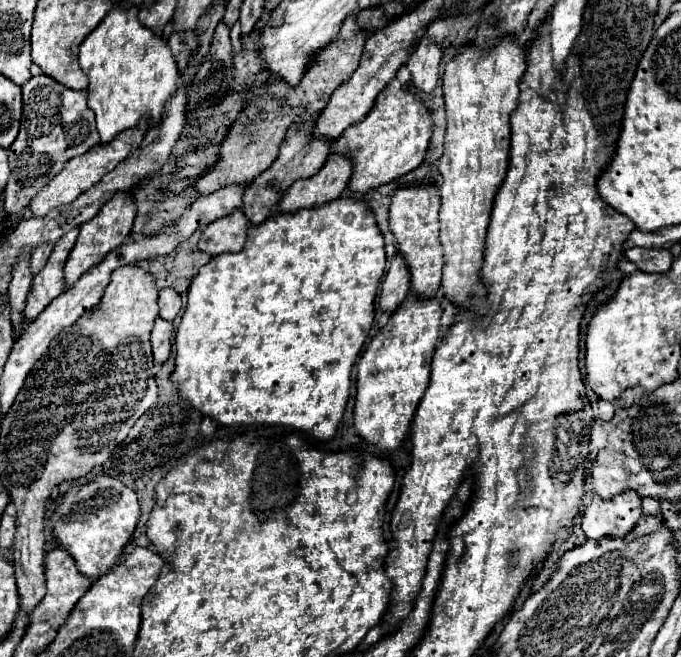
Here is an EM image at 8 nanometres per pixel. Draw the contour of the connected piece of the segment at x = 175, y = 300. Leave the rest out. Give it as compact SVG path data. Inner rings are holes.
M164 288L158 294L158 306L160 306L160 318L164 320L174 320L182 308L180 294L174 292L172 288Z

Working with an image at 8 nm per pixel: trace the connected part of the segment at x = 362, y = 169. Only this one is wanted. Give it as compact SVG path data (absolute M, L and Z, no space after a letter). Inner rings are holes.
M394 78L378 96L374 108L360 124L350 126L332 146L332 152L340 152L352 158L354 172L350 178L350 190L364 194L372 188L388 184L390 180L408 174L424 160L428 142L432 138L432 118L424 100L410 92L406 84Z

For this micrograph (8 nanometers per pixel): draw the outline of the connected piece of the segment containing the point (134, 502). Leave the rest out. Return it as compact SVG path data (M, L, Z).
M96 476L90 484L72 488L68 494L64 494L52 516L52 530L56 542L62 542L62 546L70 550L82 574L94 578L106 574L106 570L120 562L126 544L130 544L134 536L138 516L140 504L134 490L110 476Z

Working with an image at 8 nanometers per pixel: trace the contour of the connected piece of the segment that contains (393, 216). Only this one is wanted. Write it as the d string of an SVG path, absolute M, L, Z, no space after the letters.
M414 184L400 188L390 204L390 228L398 240L398 250L408 262L412 276L412 292L418 296L432 298L440 288L440 276L444 268L444 250L440 244L440 192L434 184Z

